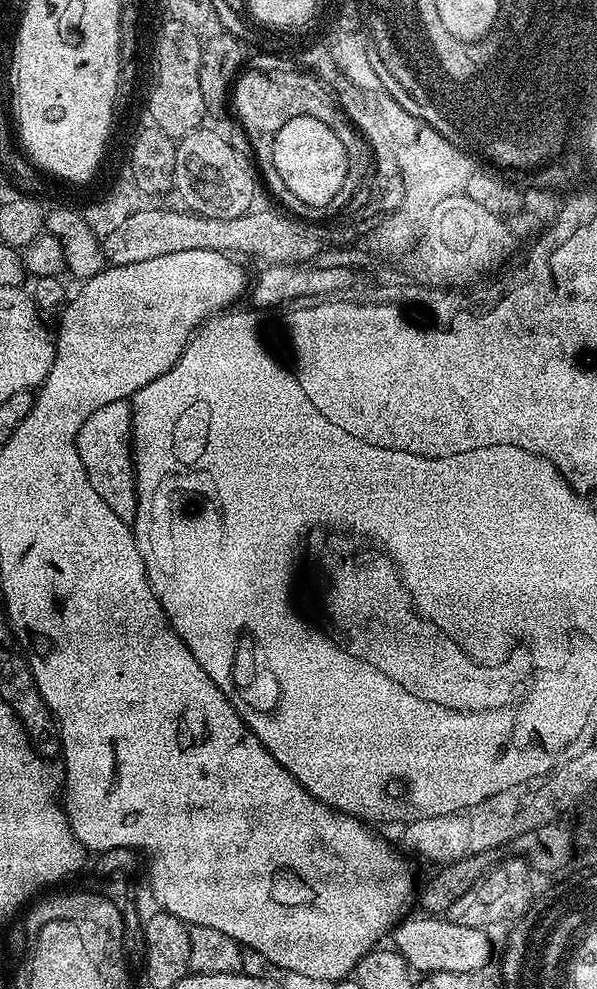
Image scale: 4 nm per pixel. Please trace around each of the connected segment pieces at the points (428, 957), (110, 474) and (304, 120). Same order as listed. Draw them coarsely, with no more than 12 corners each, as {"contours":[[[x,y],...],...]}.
{"contours":[[[408,920],[394,947],[413,973],[478,972],[493,963],[485,929]],[[132,405],[86,418],[77,459],[122,521],[137,514]],[[317,118],[286,122],[273,158],[287,189],[327,209],[346,150]]]}

